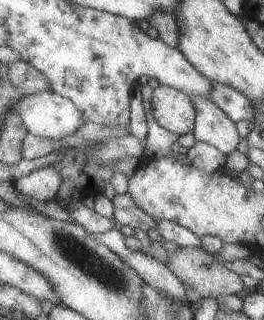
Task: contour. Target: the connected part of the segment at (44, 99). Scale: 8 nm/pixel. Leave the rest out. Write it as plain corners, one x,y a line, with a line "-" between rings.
52,90
25,95
16,106
26,129
41,138
70,138
87,123
73,100

